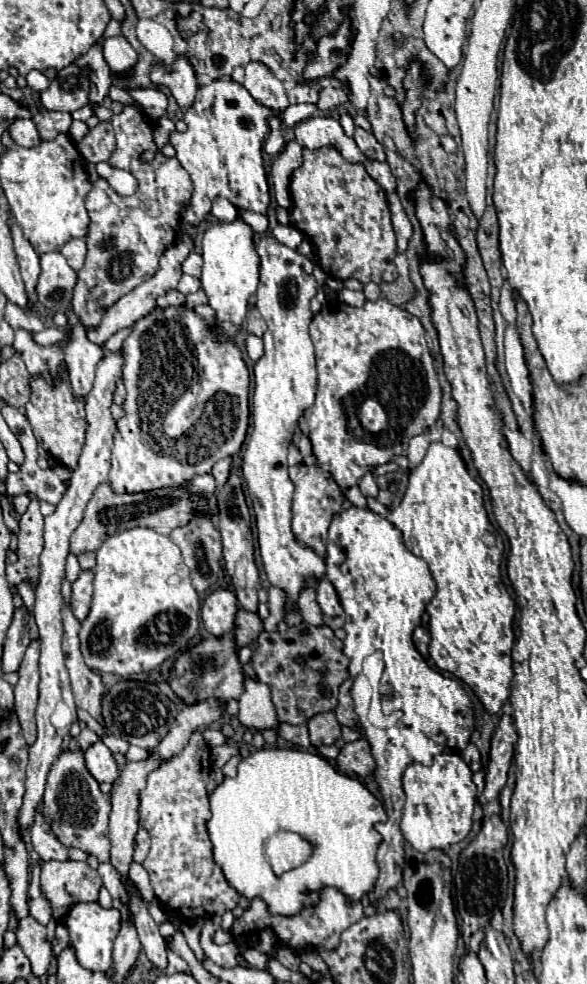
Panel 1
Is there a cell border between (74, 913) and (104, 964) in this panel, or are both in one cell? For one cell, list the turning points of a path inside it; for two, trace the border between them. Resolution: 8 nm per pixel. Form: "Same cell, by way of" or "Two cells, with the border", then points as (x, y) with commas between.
Same cell, by way of (96, 935), (106, 952)

